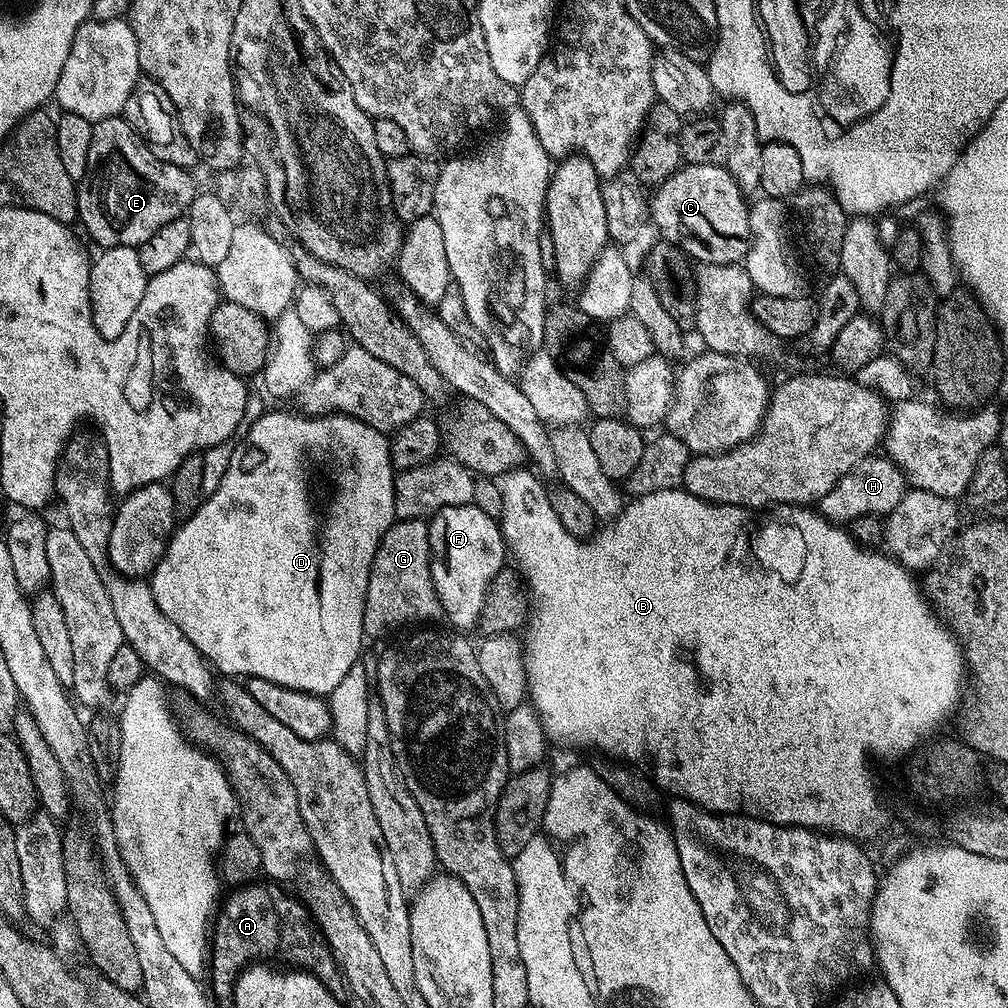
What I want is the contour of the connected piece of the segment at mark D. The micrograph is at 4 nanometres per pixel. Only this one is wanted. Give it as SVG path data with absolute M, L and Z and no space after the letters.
M264 412L252 425L247 425L248 433L245 434L244 441L233 450L216 489L213 492L211 489L205 495L200 509L173 531L164 557L150 574L150 583L154 602L158 602L158 610L162 610L162 614L166 614L166 618L170 618L170 622L174 622L174 626L178 626L178 630L182 630L182 634L194 642L194 646L217 673L224 672L220 674L228 678L266 678L270 682L278 682L278 686L326 698L334 686L346 678L350 666L361 659L360 647L366 643L364 607L368 579L376 557L376 548L382 542L386 530L390 530L396 520L394 486L397 473L392 466L389 437L374 426L353 416L306 416L293 412Z

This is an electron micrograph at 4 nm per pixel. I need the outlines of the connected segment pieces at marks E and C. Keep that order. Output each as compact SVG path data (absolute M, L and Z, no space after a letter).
M123 115L97 120L92 125L88 169L76 189L76 211L79 223L100 243L101 249L114 246L136 248L144 244L150 234L162 230L166 222L181 219L192 205L194 189L187 171L173 164L162 162L150 149L148 143L128 125Z
M684 164L666 183L659 185L660 192L650 200L651 223L661 232L669 244L681 248L685 256L700 264L739 264L745 259L748 244L751 242L749 201L745 193L734 182L727 168L711 164Z

